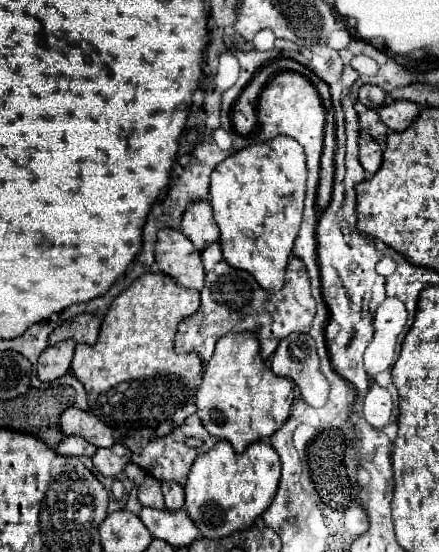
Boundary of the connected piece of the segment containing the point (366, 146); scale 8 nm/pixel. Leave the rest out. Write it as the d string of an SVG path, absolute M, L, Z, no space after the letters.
M361 136L359 138L359 160L361 160L361 166L369 174L375 174L383 162L381 146L375 140L371 140L369 136Z

